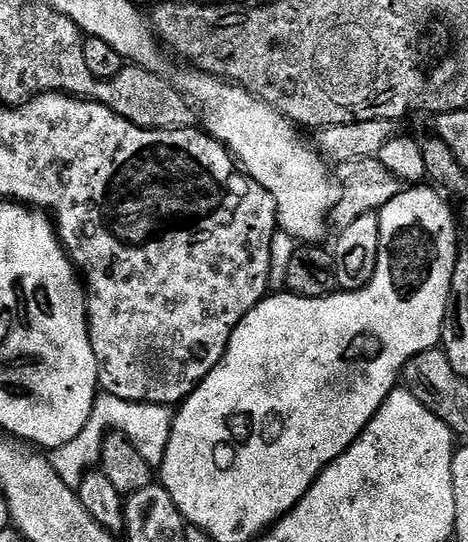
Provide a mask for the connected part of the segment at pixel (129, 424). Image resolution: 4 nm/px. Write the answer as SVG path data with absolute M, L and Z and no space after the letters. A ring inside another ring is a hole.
M103 393L97 394L90 417L86 425L82 425L82 433L74 437L74 441L66 441L66 445L55 448L51 452L52 468L74 489L79 488L84 476L99 464L100 450L103 447L104 436L109 430L120 431L140 451L142 457L153 469L159 468L164 461L166 445L170 441L170 429L174 411L171 406L159 403L131 403L122 397L114 397Z

